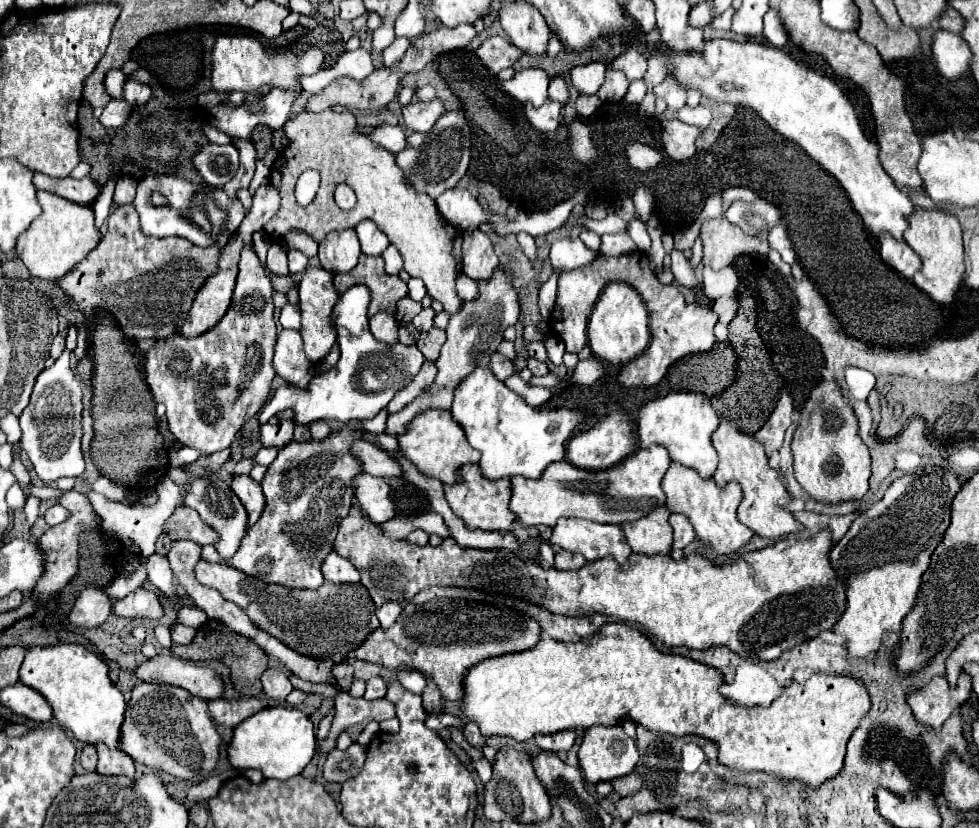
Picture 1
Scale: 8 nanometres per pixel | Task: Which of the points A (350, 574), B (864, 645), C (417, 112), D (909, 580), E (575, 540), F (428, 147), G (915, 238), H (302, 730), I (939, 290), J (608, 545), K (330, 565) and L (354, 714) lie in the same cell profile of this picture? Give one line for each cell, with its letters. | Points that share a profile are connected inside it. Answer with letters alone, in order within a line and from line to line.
A K
B D
C
E J
F
G I
H
L

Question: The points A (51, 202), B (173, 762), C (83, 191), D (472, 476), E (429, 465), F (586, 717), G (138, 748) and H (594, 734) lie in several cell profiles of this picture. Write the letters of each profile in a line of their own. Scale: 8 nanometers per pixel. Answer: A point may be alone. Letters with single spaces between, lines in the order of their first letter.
A
B G
C
D
E
F
H

